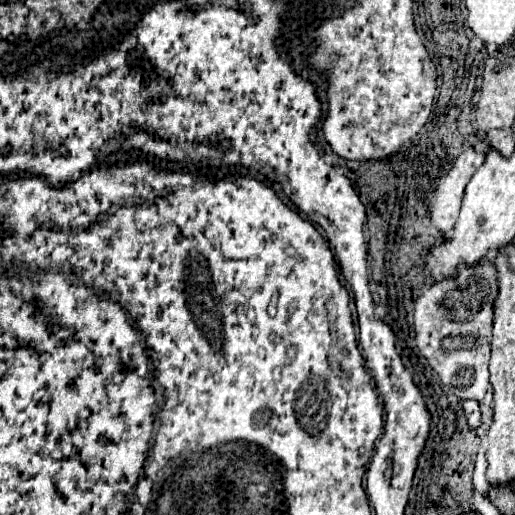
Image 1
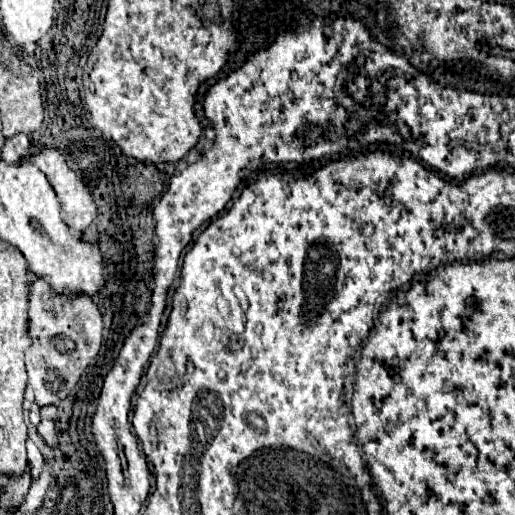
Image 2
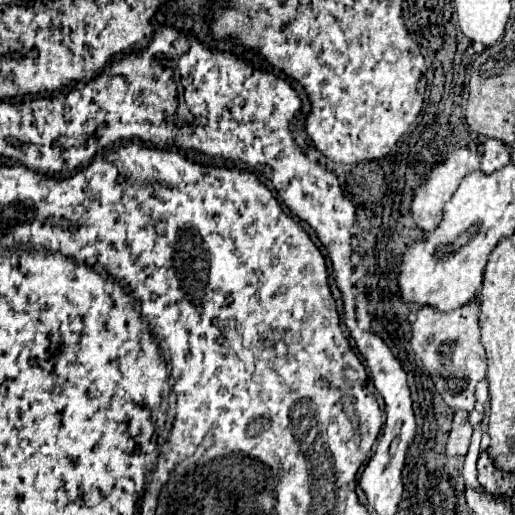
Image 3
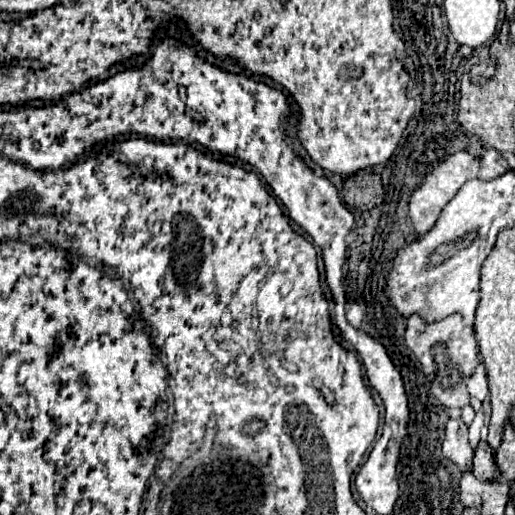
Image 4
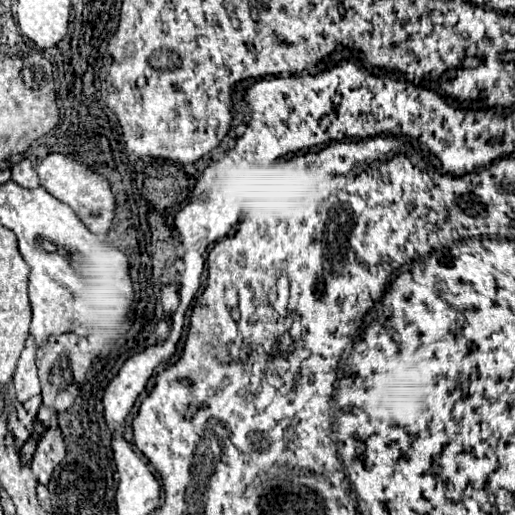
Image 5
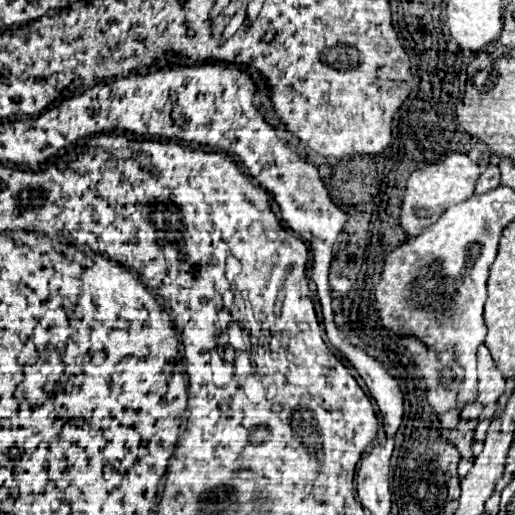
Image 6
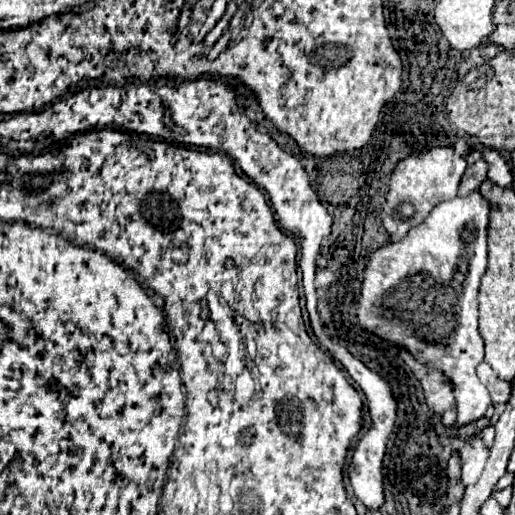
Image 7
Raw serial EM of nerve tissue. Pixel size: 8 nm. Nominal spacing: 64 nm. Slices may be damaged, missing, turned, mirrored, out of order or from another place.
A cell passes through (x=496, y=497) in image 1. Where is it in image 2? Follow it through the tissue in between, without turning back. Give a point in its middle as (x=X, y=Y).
(x=10, y=491)

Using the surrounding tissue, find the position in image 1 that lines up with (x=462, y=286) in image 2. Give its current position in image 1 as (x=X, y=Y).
(x=52, y=286)

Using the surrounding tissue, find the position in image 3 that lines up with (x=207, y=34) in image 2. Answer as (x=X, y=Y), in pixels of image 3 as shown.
(x=307, y=34)

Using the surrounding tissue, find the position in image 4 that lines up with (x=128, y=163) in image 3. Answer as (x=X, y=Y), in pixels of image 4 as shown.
(x=131, y=160)

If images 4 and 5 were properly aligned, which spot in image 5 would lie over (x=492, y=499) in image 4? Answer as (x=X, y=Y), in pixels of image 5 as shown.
(x=11, y=505)

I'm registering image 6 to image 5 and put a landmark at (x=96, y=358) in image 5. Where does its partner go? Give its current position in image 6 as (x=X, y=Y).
(x=415, y=357)

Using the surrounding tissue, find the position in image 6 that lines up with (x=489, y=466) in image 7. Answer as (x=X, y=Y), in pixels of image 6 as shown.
(x=479, y=473)

